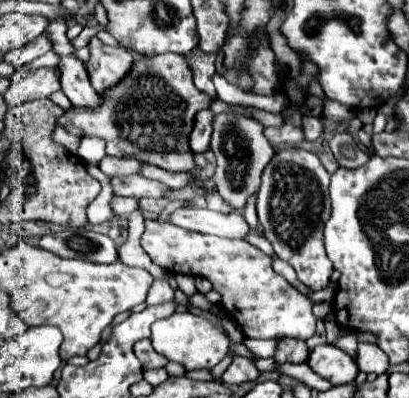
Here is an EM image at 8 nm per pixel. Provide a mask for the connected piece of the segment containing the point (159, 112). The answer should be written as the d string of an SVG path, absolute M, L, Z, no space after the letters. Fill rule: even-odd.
M159 54L135 60L127 78L103 94L103 104L97 110L71 108L59 122L77 136L103 138L109 156L137 158L171 172L191 172L195 170L195 160L189 148L189 132L195 114L209 108L209 102L211 98L195 88L185 56Z

